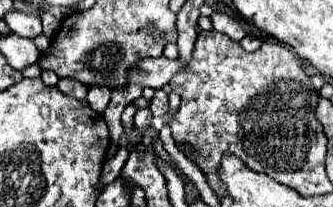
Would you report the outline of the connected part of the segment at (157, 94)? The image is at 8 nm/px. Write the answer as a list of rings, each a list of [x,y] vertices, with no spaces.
[[[162,89],[154,91],[154,97],[150,101],[150,111],[152,111],[152,115],[158,115],[158,117],[162,117],[168,111],[168,95],[166,95],[166,91],[162,91]]]

